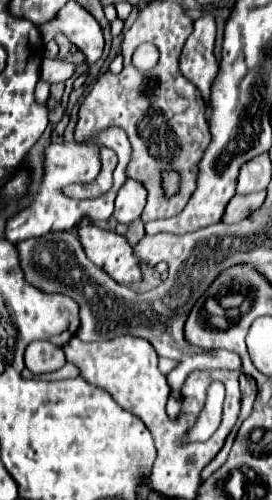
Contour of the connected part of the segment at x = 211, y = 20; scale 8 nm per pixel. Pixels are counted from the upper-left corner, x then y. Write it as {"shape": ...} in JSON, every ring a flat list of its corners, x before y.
{"shape":[[199,16,195,20,191,36,183,46,179,68,181,74,201,90,205,102,209,100,209,88,219,68,217,58,213,56,213,46,215,46,215,16]]}

